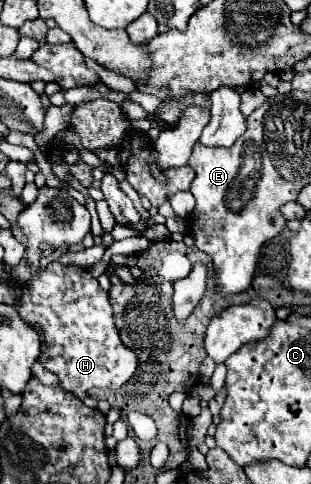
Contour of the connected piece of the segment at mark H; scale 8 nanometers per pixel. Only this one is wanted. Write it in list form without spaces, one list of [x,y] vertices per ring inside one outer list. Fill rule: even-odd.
[[[60,262],[48,264],[44,274],[26,284],[18,312],[24,322],[28,322],[30,326],[40,324],[40,328],[44,330],[50,350],[40,354],[40,362],[46,370],[54,372],[60,378],[62,388],[72,392],[74,396],[84,398],[86,392],[94,386],[116,390],[134,376],[138,358],[134,352],[122,346],[112,320],[110,298],[86,268],[62,266]]]

